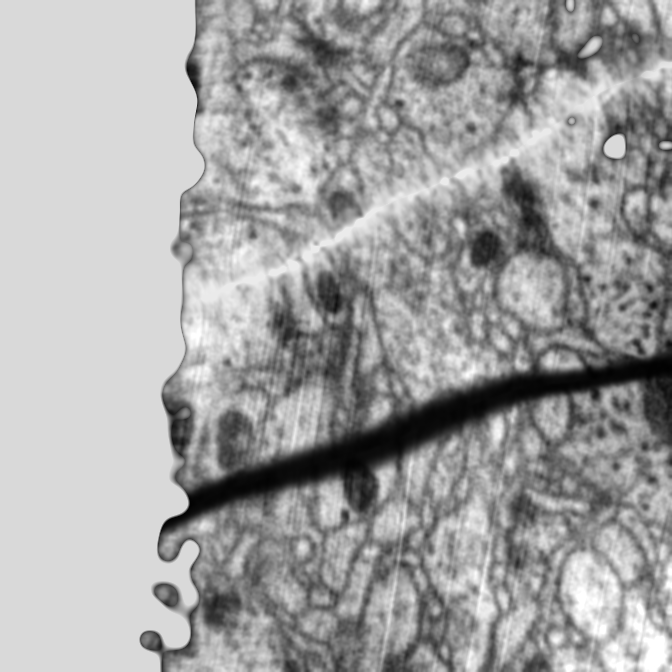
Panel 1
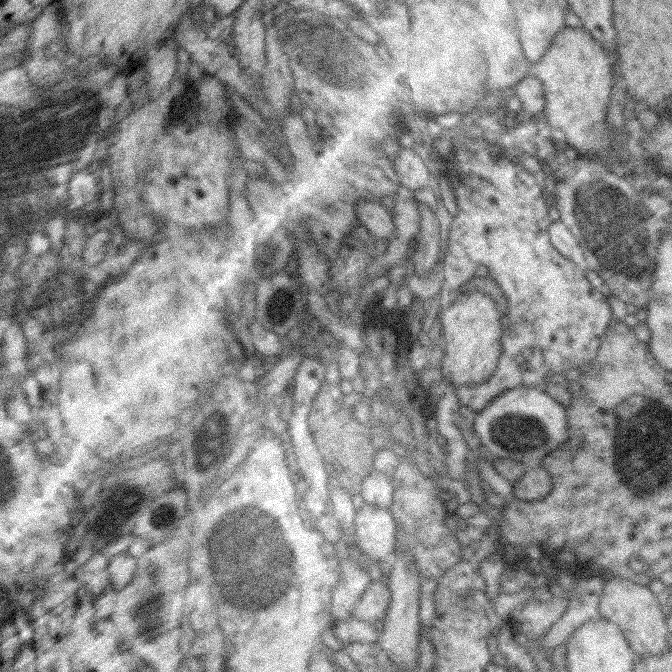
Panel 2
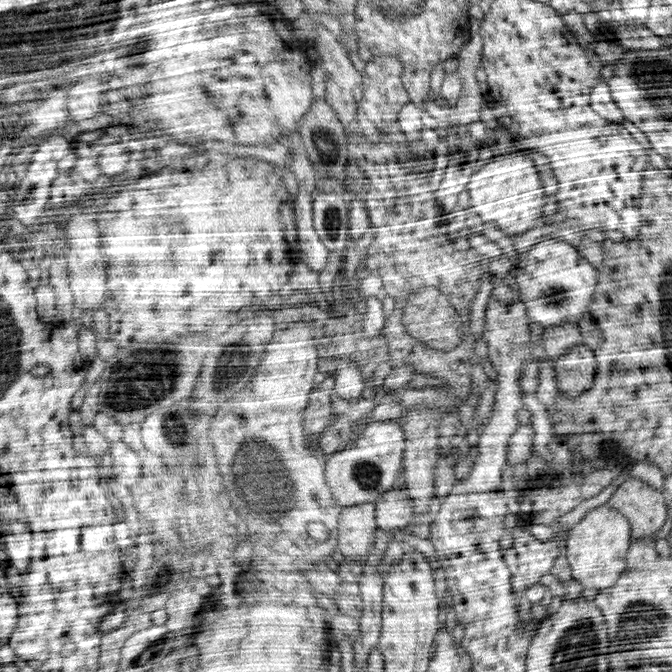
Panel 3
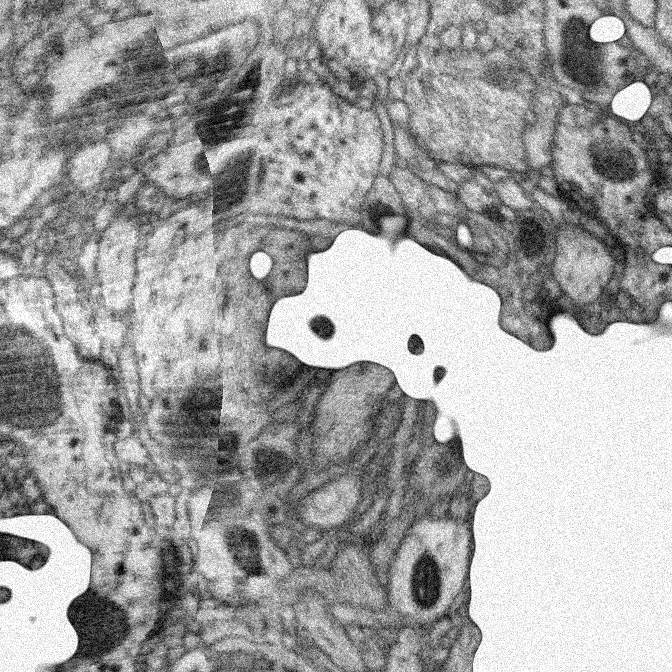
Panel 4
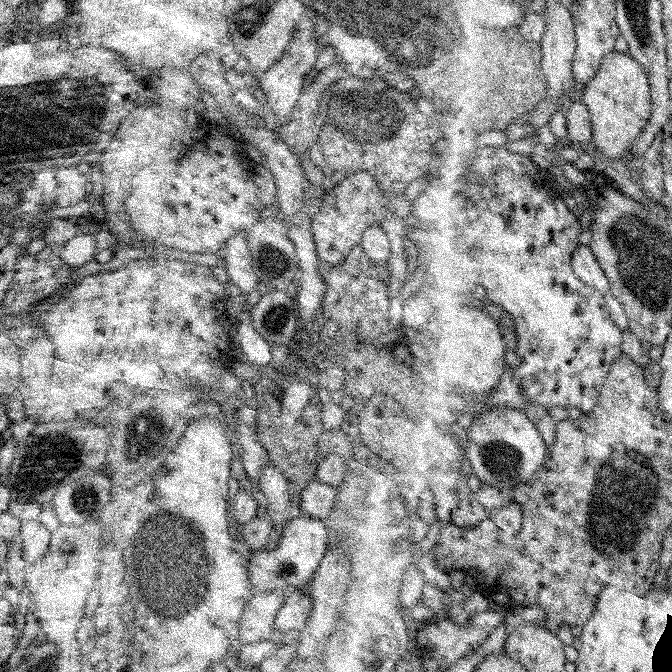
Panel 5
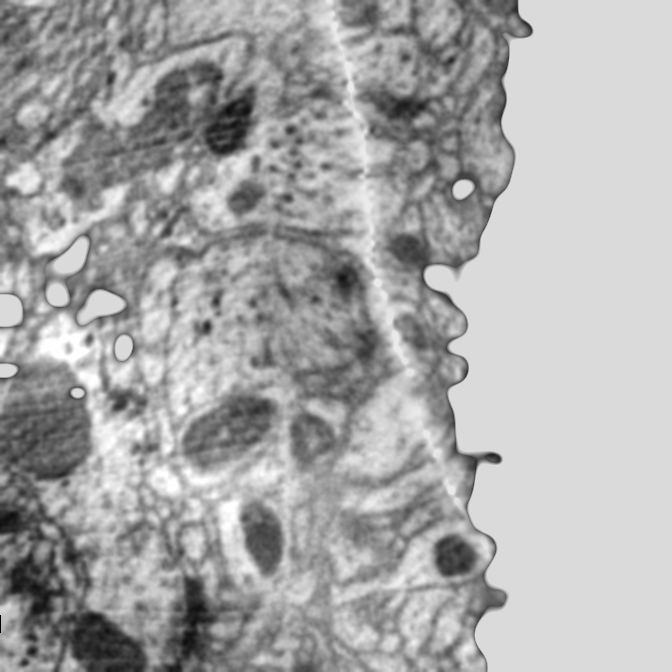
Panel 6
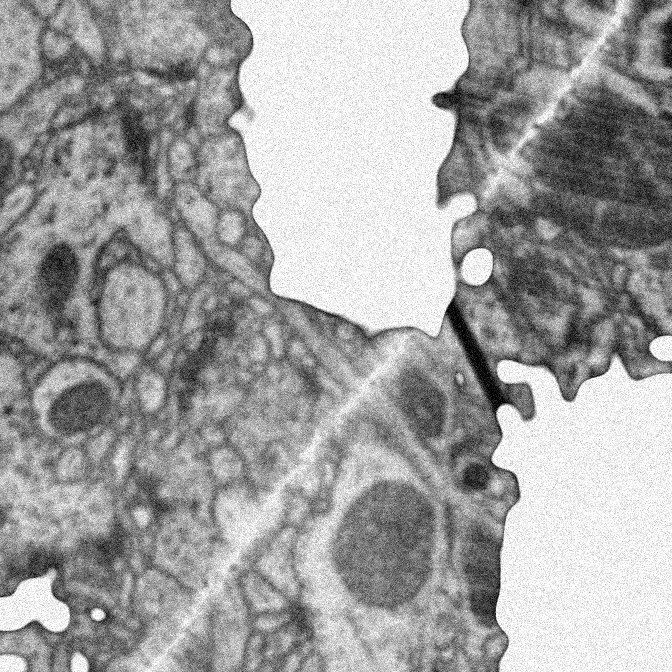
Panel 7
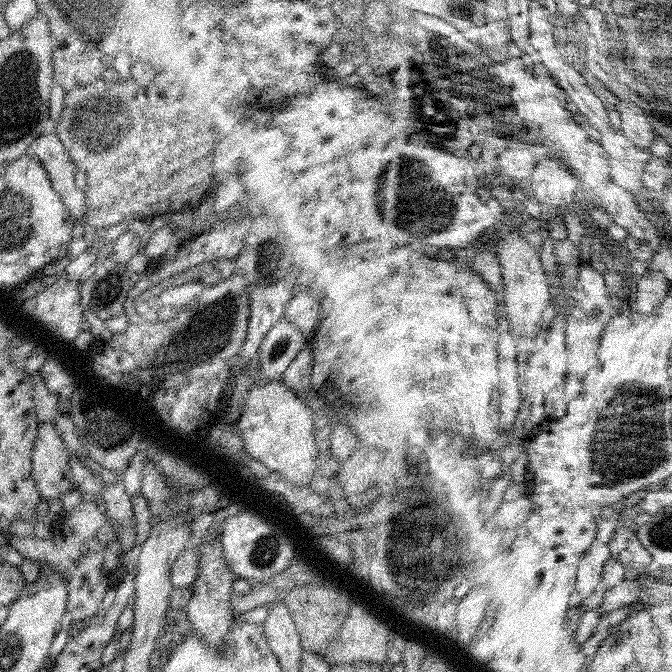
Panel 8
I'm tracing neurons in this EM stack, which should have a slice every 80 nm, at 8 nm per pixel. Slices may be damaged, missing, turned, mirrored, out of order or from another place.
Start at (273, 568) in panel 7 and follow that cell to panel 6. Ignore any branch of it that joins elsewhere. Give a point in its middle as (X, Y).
(414, 623)

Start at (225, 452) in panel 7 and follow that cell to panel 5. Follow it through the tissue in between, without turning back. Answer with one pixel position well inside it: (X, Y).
(317, 499)

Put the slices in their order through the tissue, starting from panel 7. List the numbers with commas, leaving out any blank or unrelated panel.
7, 2, 5, 3, 1, 6, 4, 8

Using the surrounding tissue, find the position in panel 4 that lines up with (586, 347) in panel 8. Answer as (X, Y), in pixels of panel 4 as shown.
(58, 300)

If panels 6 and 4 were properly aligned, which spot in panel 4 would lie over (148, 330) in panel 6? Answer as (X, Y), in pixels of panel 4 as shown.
(111, 301)

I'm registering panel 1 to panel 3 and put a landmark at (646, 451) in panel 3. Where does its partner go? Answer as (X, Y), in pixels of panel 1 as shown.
(619, 501)

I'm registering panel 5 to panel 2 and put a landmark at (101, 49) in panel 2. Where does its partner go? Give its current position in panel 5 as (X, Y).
(111, 50)

